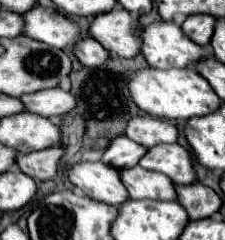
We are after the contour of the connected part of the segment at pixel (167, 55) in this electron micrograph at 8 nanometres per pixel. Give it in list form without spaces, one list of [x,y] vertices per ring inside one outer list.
[[[156,21],[142,29],[142,55],[150,67],[170,69],[188,67],[192,61],[202,59],[208,51],[190,41],[180,25],[174,21]]]

